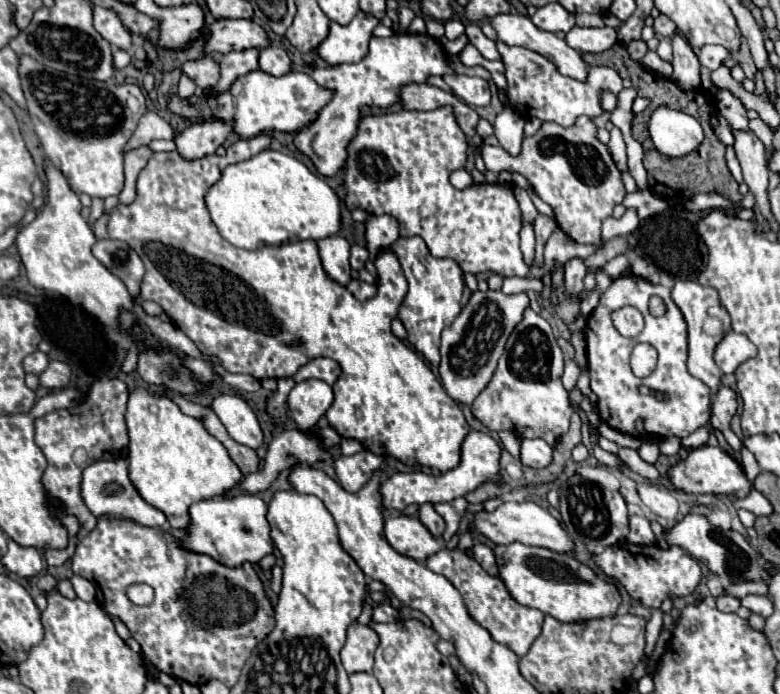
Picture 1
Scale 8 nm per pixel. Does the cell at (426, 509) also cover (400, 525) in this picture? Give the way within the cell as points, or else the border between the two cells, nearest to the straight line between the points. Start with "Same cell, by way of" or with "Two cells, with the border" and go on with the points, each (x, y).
Two cells, with the border (418, 517), (419, 520), (421, 520), (421, 522), (427, 527), (427, 530), (429, 530), (429, 532), (435, 538), (439, 539), (440, 537), (442, 537)

